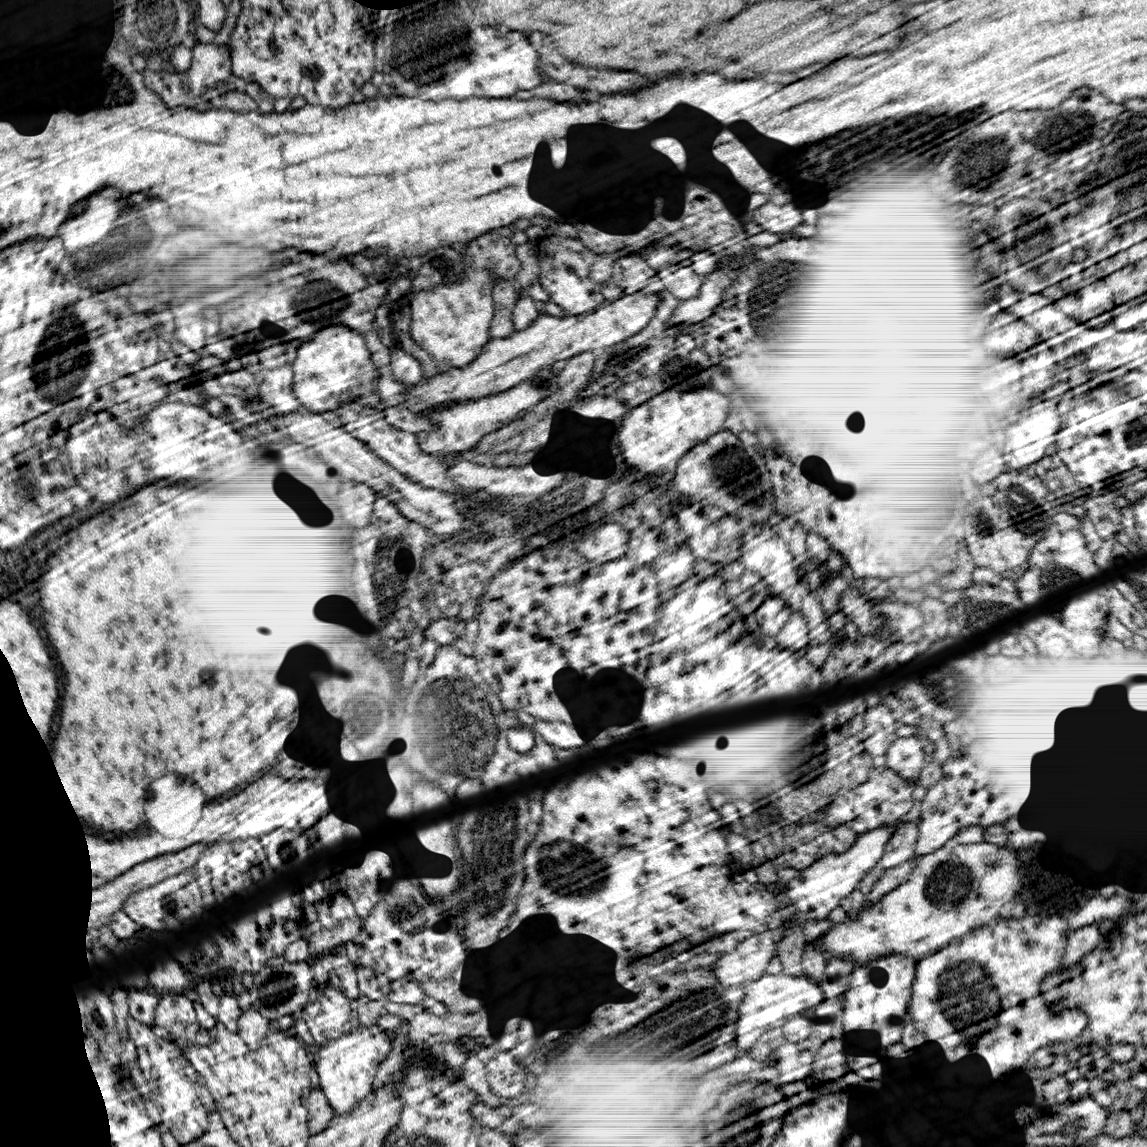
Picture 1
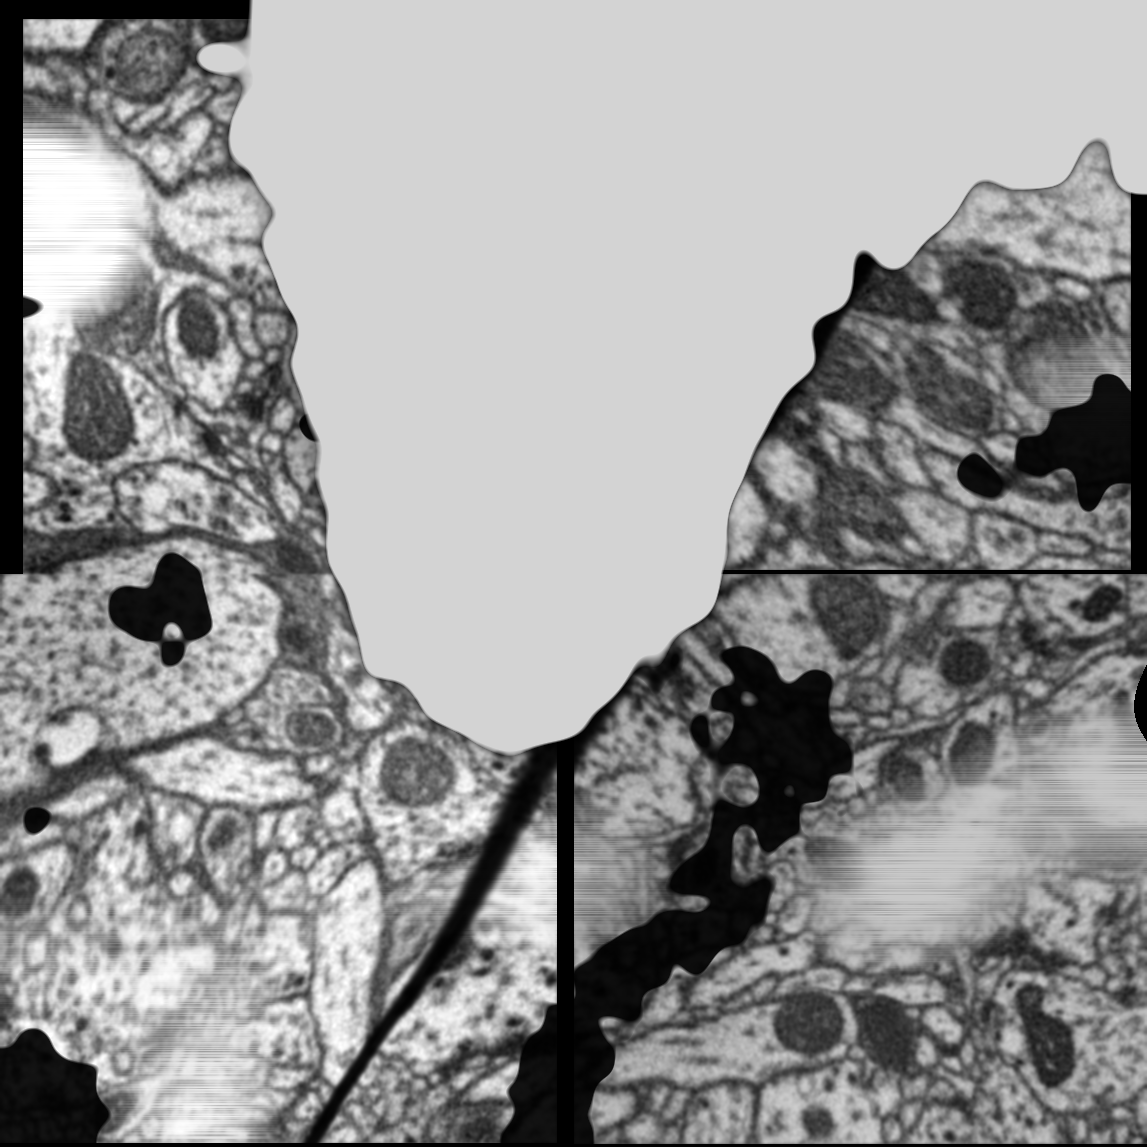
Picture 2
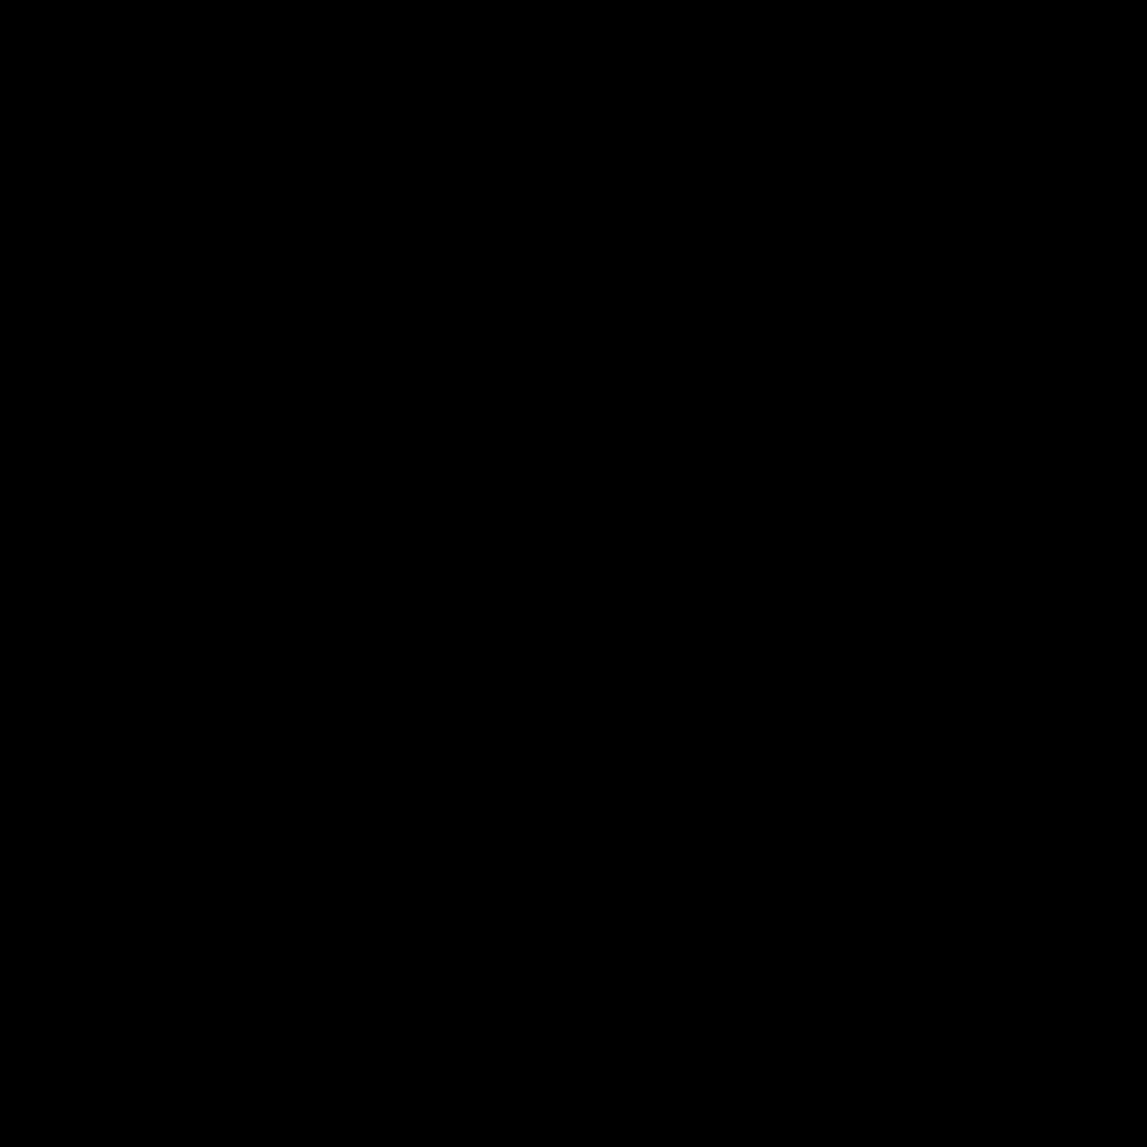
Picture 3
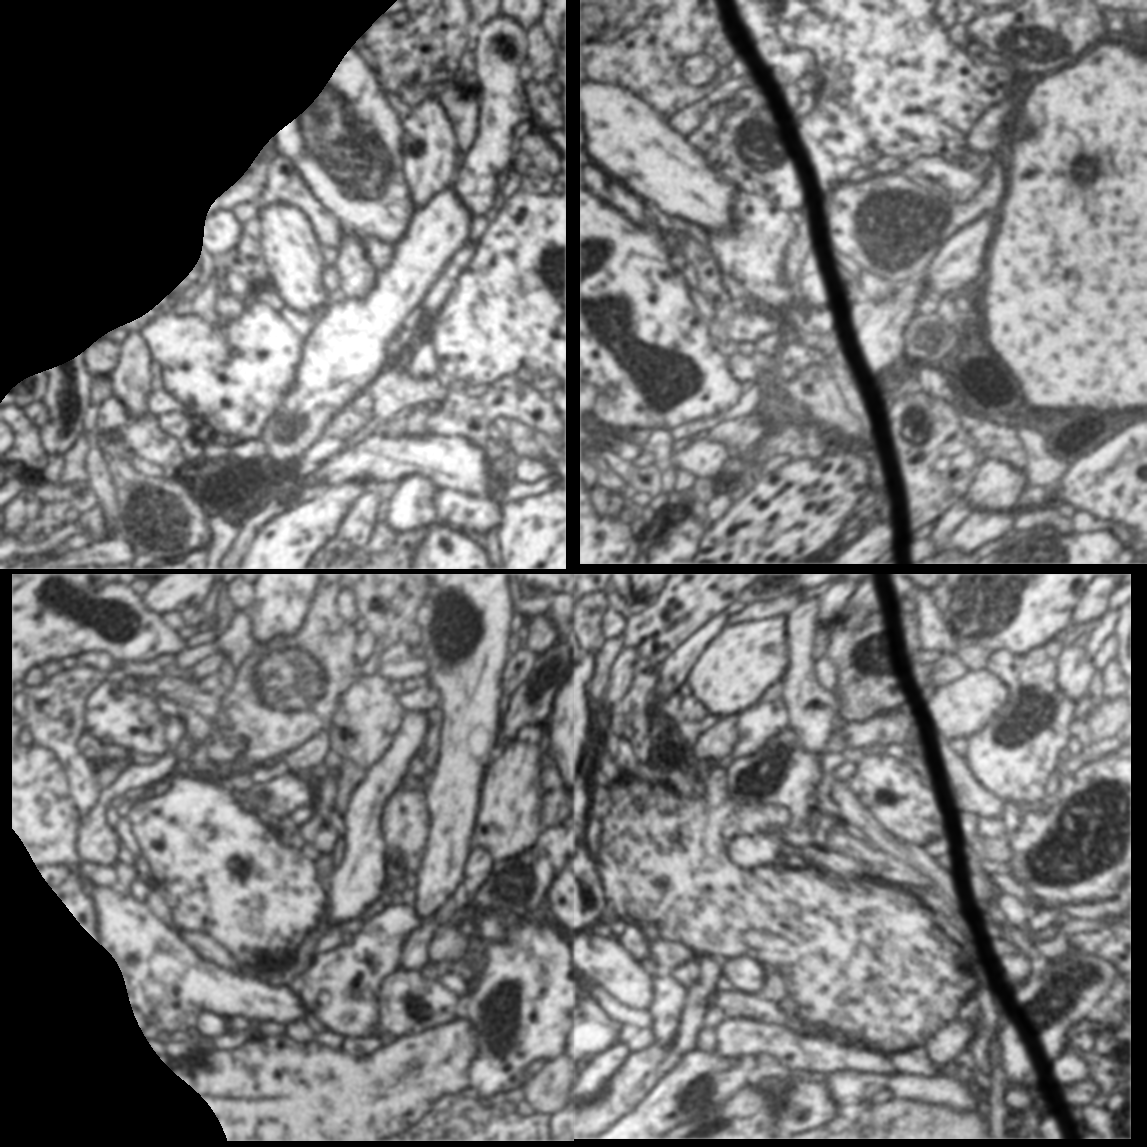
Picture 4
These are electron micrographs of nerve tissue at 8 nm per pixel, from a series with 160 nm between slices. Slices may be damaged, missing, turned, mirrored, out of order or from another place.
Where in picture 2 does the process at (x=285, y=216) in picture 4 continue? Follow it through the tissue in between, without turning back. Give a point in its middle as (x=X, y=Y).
(x=719, y=1123)

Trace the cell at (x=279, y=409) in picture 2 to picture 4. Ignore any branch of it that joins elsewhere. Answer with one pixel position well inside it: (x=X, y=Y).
(x=1073, y=673)

